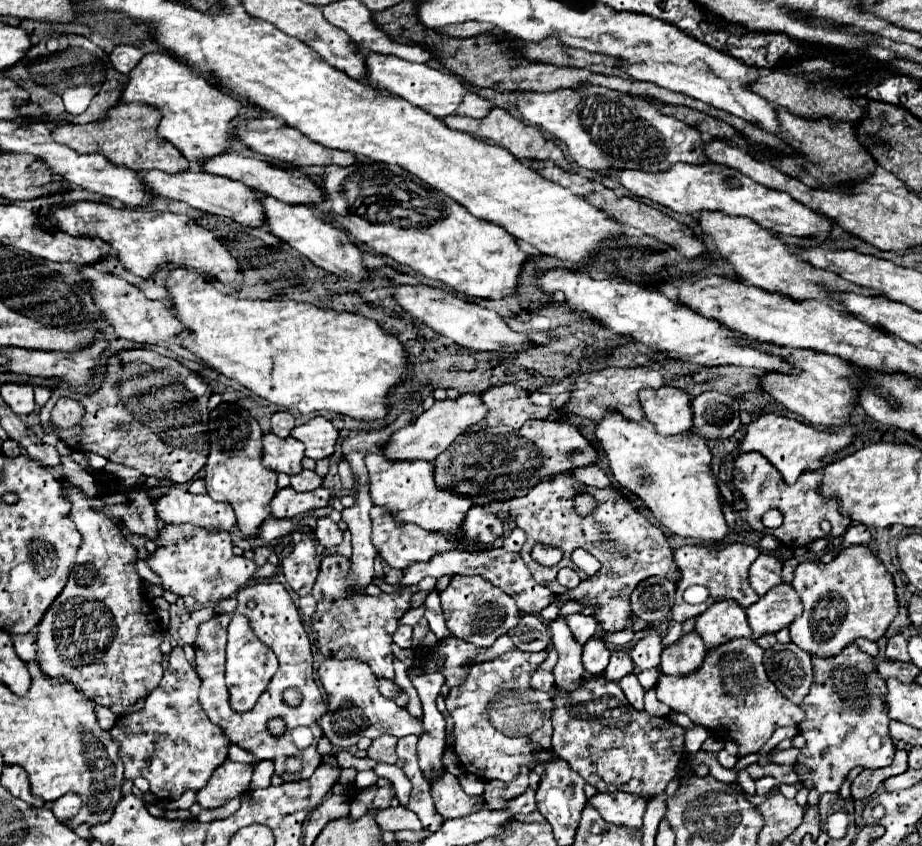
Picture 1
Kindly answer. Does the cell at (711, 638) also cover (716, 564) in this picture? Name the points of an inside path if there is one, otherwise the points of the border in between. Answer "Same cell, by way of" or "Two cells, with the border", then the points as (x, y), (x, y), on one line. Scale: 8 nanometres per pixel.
Two cells, with the border (696, 617), (702, 614), (702, 612), (705, 612), (712, 604), (719, 602), (721, 599), (737, 600), (738, 604), (741, 604), (746, 609)

